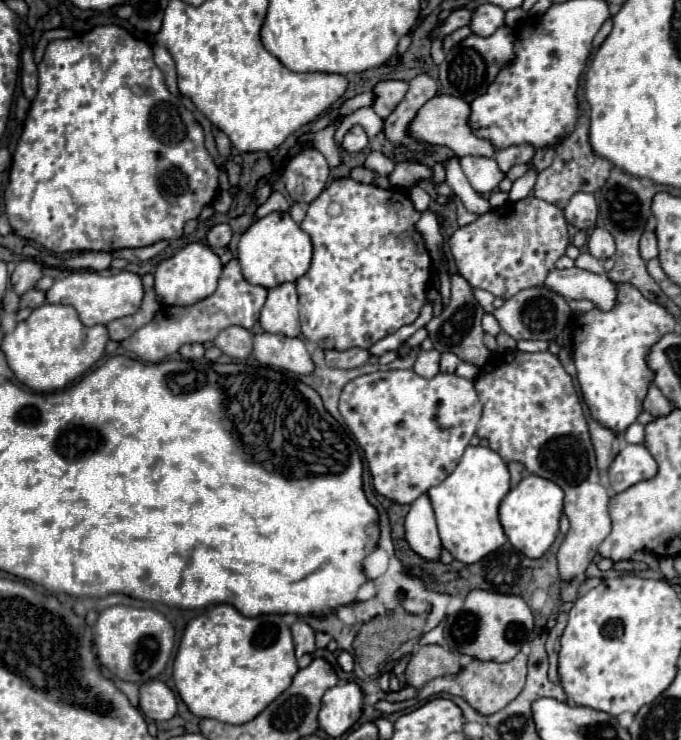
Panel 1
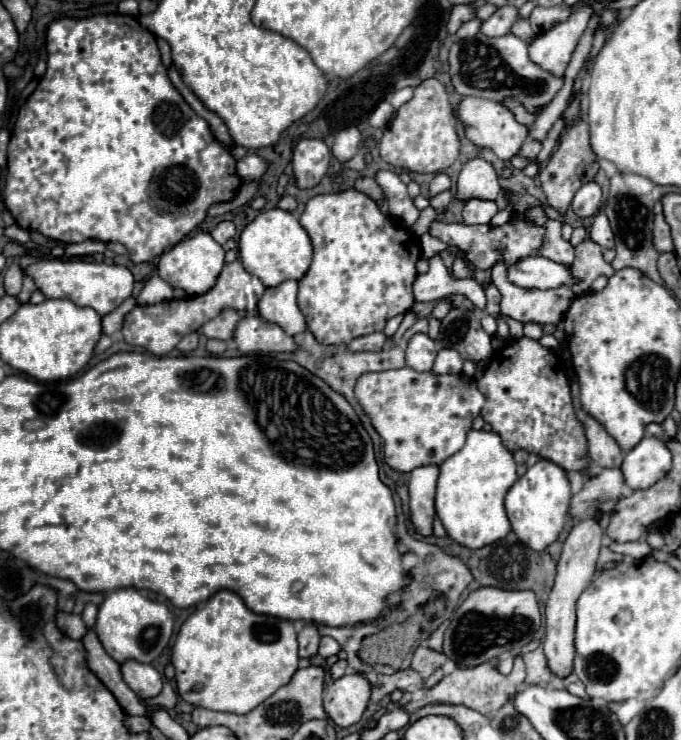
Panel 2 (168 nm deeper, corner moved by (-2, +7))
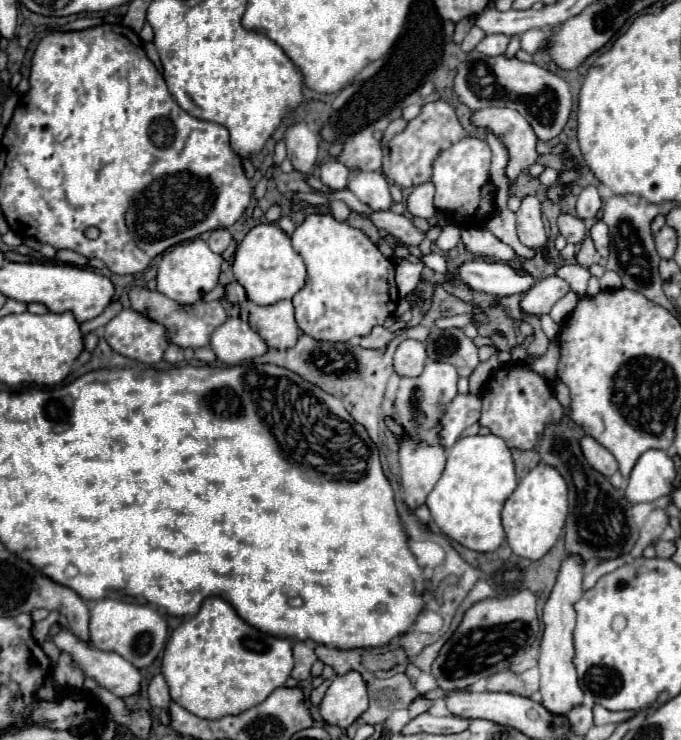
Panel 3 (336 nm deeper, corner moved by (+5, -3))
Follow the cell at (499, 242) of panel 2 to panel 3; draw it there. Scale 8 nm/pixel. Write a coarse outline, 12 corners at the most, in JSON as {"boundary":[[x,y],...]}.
{"boundary":[[376,211],[376,227],[410,247],[424,241],[424,233],[406,215]]}

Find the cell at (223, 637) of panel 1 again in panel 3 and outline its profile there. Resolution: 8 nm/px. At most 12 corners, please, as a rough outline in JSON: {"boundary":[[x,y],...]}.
{"boundary":[[220,597],[174,629],[172,701],[240,715],[286,683],[292,645]]}

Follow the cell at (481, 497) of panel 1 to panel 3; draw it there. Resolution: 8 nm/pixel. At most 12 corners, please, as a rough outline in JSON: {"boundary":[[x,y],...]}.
{"boundary":[[496,435],[462,437],[426,505],[452,541],[496,551],[514,463]]}

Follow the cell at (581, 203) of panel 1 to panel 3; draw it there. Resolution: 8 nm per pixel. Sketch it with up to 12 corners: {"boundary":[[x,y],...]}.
{"boundary":[[586,187],[578,195],[576,215],[594,219],[602,199],[596,187]]}

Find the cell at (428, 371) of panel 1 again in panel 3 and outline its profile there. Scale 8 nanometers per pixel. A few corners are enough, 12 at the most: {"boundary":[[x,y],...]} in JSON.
{"boundary":[[402,341],[394,353],[400,377],[418,377],[428,355],[424,343]]}

